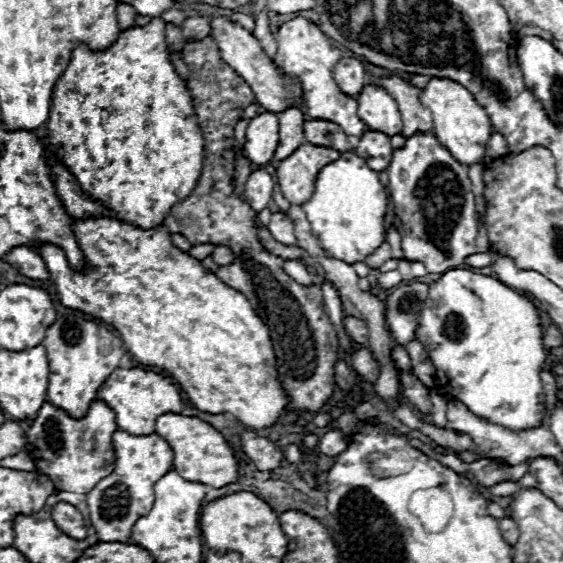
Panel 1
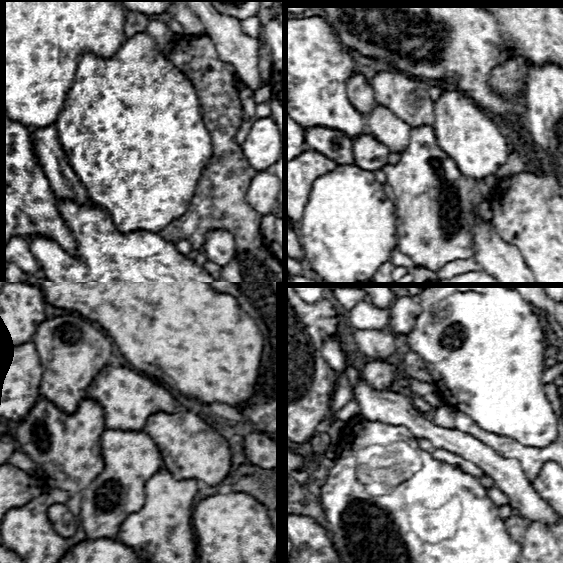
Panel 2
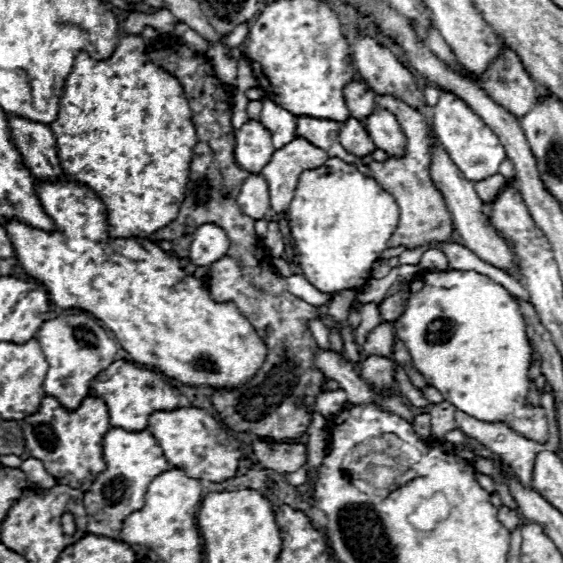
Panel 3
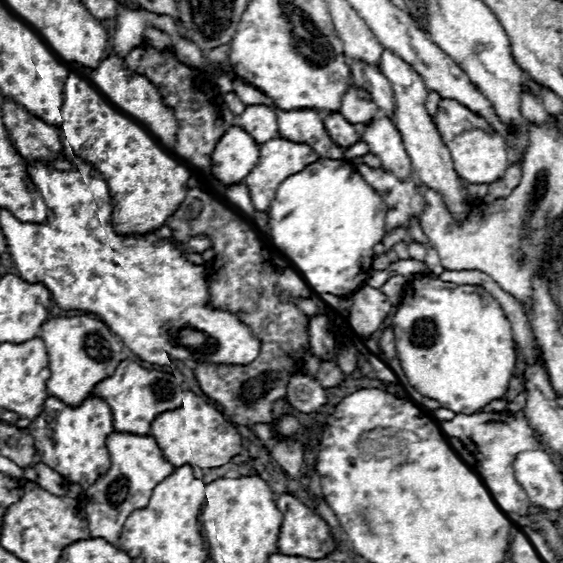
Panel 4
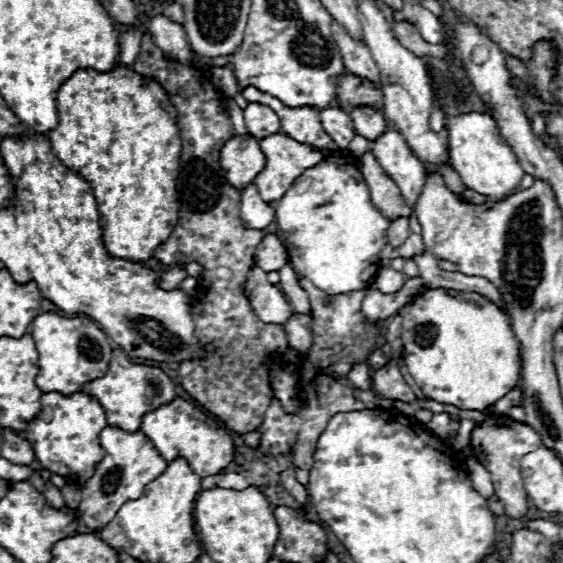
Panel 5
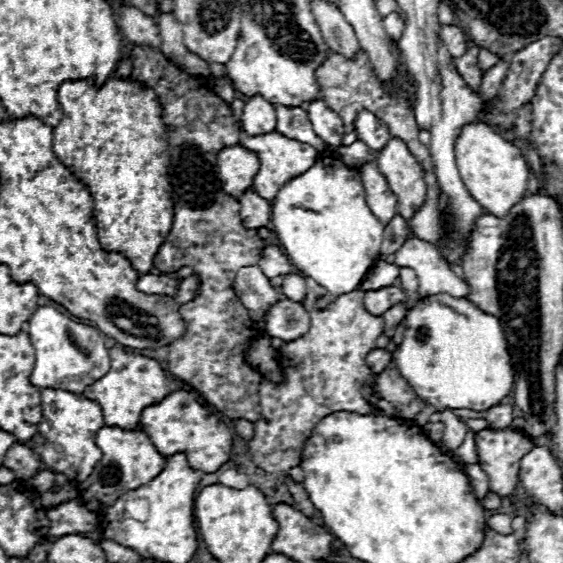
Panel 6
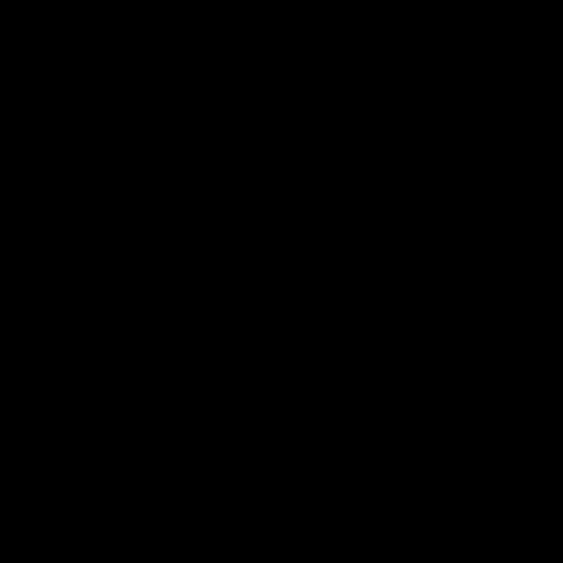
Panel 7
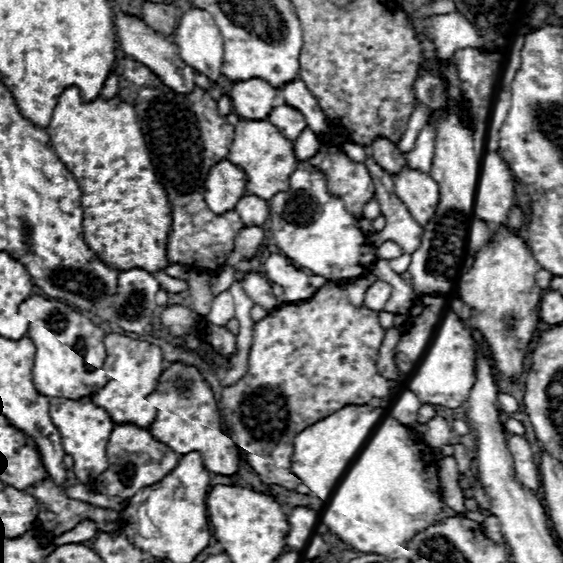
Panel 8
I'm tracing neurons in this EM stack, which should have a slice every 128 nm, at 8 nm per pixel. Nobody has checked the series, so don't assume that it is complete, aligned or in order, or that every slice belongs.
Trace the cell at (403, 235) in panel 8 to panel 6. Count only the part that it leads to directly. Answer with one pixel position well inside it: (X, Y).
(435, 277)

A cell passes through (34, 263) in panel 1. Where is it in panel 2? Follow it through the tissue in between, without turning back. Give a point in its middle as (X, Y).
(18, 251)

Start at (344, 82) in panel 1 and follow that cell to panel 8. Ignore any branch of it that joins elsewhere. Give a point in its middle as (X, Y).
(386, 153)

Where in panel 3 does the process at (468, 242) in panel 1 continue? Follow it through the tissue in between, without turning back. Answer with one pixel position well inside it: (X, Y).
(424, 219)

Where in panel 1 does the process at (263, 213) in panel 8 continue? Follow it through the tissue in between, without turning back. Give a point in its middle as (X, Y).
(259, 187)

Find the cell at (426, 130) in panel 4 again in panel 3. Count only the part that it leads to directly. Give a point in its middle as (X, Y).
(475, 230)

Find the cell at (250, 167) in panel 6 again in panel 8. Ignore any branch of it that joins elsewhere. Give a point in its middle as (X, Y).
(226, 184)

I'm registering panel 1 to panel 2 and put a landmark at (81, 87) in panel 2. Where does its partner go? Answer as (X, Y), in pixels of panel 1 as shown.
(75, 85)

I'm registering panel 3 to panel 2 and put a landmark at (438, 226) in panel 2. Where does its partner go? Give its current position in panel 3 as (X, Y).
(432, 218)

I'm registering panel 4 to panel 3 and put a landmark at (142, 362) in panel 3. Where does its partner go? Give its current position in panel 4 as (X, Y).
(150, 364)

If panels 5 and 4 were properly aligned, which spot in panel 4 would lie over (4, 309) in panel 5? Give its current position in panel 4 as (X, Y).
(11, 312)

